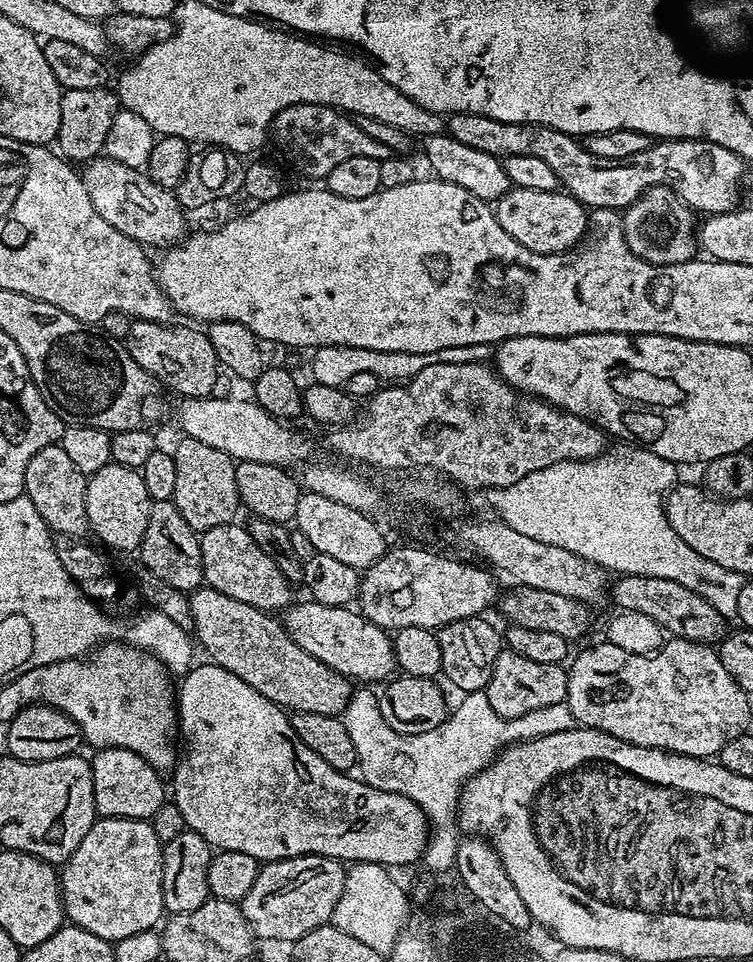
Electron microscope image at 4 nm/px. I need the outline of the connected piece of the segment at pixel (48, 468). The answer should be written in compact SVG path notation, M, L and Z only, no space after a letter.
M59 444L46 446L46 450L38 450L34 458L30 458L30 466L26 466L26 482L24 495L33 502L35 509L45 520L45 524L53 533L80 538L83 532L89 531L86 518L86 486L87 479L78 471L73 460L66 455Z

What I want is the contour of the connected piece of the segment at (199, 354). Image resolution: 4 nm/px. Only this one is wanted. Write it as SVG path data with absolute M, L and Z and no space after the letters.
M133 319L130 326L130 334L126 334L123 340L123 346L130 354L130 358L134 358L134 362L138 362L138 366L142 366L142 370L146 370L146 374L150 374L152 379L164 384L172 392L177 392L180 398L195 398L198 396L210 396L217 391L216 375L221 375L222 369L220 359L214 354L214 346L210 346L210 338L207 331L198 329L196 326L188 326L192 328L172 328L171 323L159 324L158 322L150 322L149 320Z

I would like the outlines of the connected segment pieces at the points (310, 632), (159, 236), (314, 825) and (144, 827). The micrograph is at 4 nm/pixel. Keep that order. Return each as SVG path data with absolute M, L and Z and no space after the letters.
M305 598L301 604L293 602L283 609L282 623L286 634L290 634L290 638L306 650L306 654L318 658L318 662L326 662L330 670L338 670L338 674L347 676L353 682L384 682L397 671L392 636L370 622L359 610L348 606L326 606Z
M101 154L83 165L82 175L86 194L90 194L90 202L94 202L94 210L98 210L114 230L122 230L122 234L149 249L164 250L185 239L189 231L184 221L186 212L176 200L175 191L158 186L158 182L148 177L147 171L122 166L122 162L114 162Z
M211 662L197 663L188 669L187 674L179 681L180 684L180 728L184 731L184 753L176 764L176 781L170 784L171 799L178 806L185 818L187 831L194 834L202 834L206 842L213 849L221 852L238 850L242 854L250 854L250 858L261 862L284 860L288 856L332 856L341 862L359 862L361 864L412 864L424 855L424 848L428 845L430 835L430 821L425 814L410 798L402 794L390 794L377 788L370 787L363 779L355 778L346 772L334 770L334 766L326 766L310 746L306 746L298 738L298 734L292 728L292 721L285 709L279 708L266 694L258 694L254 686L246 686L238 674L230 674L222 666Z
M105 816L97 819L96 824L82 838L78 850L59 869L60 893L64 899L64 914L71 923L77 924L82 930L90 930L90 934L98 934L98 938L109 942L115 942L122 938L130 938L130 934L142 934L143 932L153 931L165 919L164 899L162 898L162 858L164 857L164 844L160 842L155 826L146 820L131 820L130 818L118 818L117 816Z

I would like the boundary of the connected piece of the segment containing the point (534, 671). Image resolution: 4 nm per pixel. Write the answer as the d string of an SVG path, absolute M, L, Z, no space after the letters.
M501 650L486 691L490 706L494 706L494 714L504 720L513 720L522 714L530 714L530 710L540 710L542 706L565 703L568 698L568 668L564 664L533 662L530 658L522 658L522 654Z

